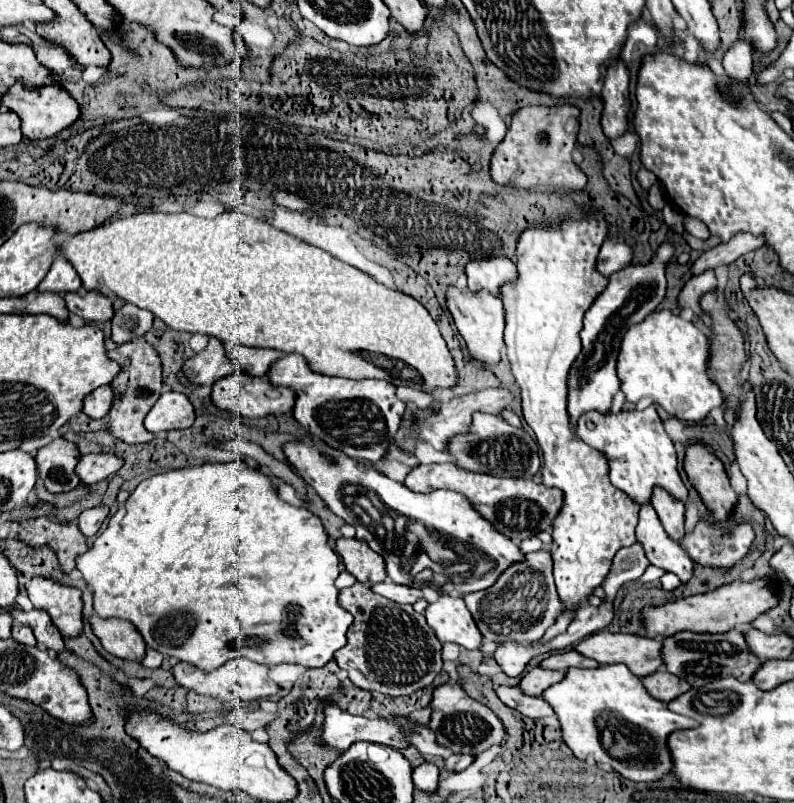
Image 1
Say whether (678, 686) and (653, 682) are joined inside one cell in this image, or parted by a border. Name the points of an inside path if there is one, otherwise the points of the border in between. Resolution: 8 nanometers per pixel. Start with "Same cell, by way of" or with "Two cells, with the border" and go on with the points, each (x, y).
Same cell, by way of (658, 676)

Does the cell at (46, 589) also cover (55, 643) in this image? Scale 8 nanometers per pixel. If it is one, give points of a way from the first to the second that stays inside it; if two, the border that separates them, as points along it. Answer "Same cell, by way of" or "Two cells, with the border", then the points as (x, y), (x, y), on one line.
Two cells, with the border (34, 607), (47, 611), (48, 615), (51, 617), (51, 620), (53, 621), (53, 624), (55, 624), (55, 626), (61, 631), (61, 634), (64, 637)

